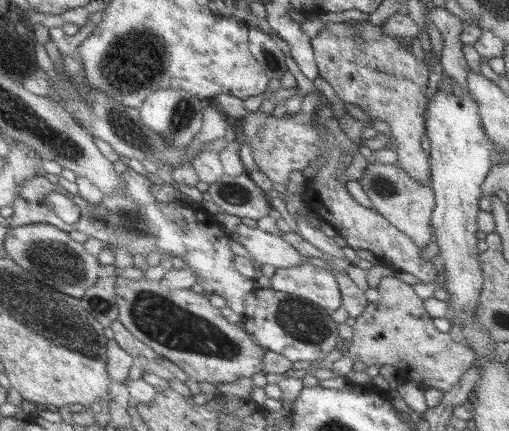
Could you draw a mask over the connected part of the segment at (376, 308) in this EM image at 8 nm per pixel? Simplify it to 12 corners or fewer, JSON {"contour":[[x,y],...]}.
{"contour":[[383,277],[344,351],[450,391],[475,351],[440,333],[412,283]]}

